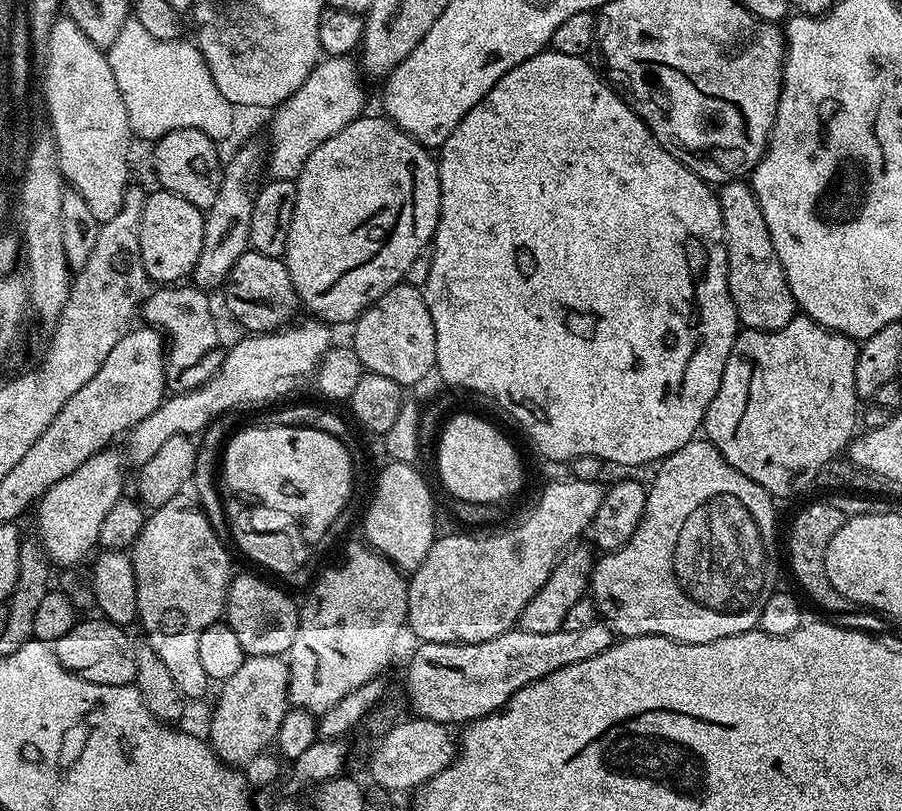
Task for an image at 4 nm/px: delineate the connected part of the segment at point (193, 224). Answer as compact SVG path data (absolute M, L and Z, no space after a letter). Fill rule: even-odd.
M156 190L153 196L145 195L140 219L140 253L149 281L160 286L187 281L198 262L198 254L202 254L203 233L204 212L186 202L186 198L163 190Z

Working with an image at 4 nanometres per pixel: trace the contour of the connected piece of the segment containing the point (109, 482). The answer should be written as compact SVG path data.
M105 450L94 454L74 474L62 478L38 501L36 512L36 528L40 545L44 547L49 561L53 565L79 565L83 556L98 544L98 530L102 521L114 502L118 502L125 495L124 492L124 464L126 460L113 450Z

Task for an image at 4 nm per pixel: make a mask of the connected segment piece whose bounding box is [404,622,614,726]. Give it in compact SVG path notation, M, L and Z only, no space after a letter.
M597 622L582 630L566 630L559 628L554 634L530 634L513 630L506 634L498 634L498 638L490 638L486 642L473 644L426 644L417 643L416 653L408 660L408 673L404 676L404 688L408 691L408 704L421 720L438 722L445 726L463 726L471 720L482 718L486 714L496 712L509 698L518 694L518 690L527 684L533 684L538 678L546 678L554 670L562 670L562 666L574 666L574 662L586 662L586 658L594 658L611 648L614 633L607 624Z

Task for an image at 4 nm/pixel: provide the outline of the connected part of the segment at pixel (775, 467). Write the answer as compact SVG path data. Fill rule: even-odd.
M797 314L793 320L786 322L786 326L782 326L782 330L759 332L753 328L744 328L737 335L734 346L730 350L730 358L726 358L726 370L722 374L718 394L714 394L714 398L704 415L703 435L718 449L724 460L730 462L742 474L746 474L746 478L758 482L758 486L762 486L774 498L792 496L795 492L802 491L808 483L811 485L815 481L816 475L825 466L826 462L839 457L854 439L854 433L858 428L858 408L856 412L858 397L854 390L854 366L856 365L857 347L857 341L850 339L849 336L843 336L840 332L832 332L829 328L822 327L821 324L814 322L809 316L803 314Z

